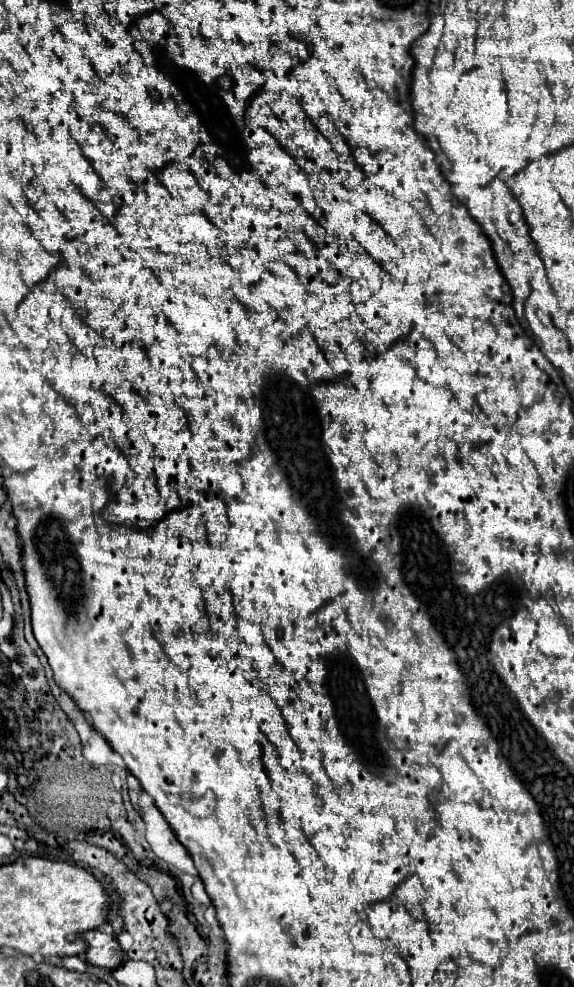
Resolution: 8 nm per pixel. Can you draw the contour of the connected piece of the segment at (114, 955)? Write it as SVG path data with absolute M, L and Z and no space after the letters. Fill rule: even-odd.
M99 929L87 931L81 935L87 943L85 949L85 961L103 969L115 969L123 959L123 949L113 939L113 935L107 935Z

